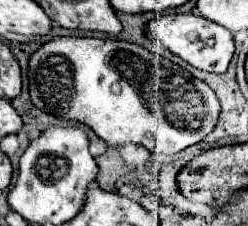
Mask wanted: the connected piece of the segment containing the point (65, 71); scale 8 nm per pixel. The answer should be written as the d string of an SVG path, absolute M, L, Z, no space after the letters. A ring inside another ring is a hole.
M54 37L32 53L28 61L30 99L44 113L86 123L108 145L140 143L154 153L174 155L194 143L200 143L218 119L218 99L200 79L194 79L180 65L152 55L146 47L128 41L96 37Z

